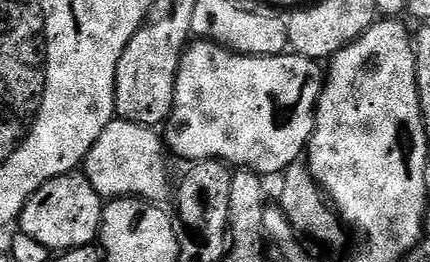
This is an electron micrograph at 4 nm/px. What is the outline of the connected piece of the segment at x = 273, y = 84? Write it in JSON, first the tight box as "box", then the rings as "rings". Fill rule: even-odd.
{"box":[165,40,325,176],"rings":[[[195,40],[188,45],[183,52],[183,59],[177,72],[177,84],[175,85],[175,99],[171,109],[171,117],[165,123],[165,146],[168,151],[176,150],[181,157],[187,158],[188,163],[200,162],[201,160],[213,160],[226,162],[232,168],[252,170],[260,176],[267,174],[282,175],[290,166],[296,165],[304,157],[305,151],[315,131],[315,108],[319,104],[319,97],[323,91],[325,81],[325,70],[316,59],[306,58],[294,52],[278,54],[277,56],[265,56],[254,58],[248,54],[234,54],[216,42],[206,40]]]}

